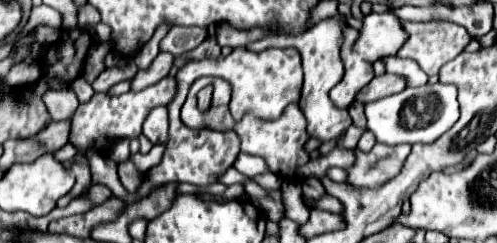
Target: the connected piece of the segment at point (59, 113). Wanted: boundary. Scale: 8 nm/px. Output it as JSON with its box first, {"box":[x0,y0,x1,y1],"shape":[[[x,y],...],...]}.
{"box":[44,91,74,121],"shape":[[[48,91],[44,95],[44,103],[48,107],[48,113],[52,117],[52,121],[64,121],[64,119],[70,119],[74,115],[74,101],[70,103],[68,99],[68,93],[66,91]]]}

